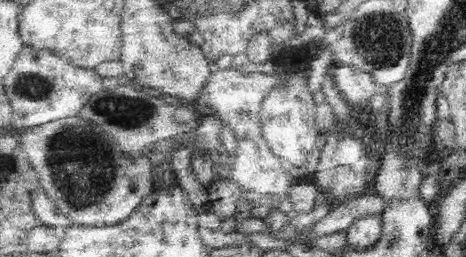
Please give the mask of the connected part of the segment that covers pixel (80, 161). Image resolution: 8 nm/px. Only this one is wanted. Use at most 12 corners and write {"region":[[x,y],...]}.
{"region":[[77,116],[18,140],[68,223],[110,228],[150,193],[122,155]]}

